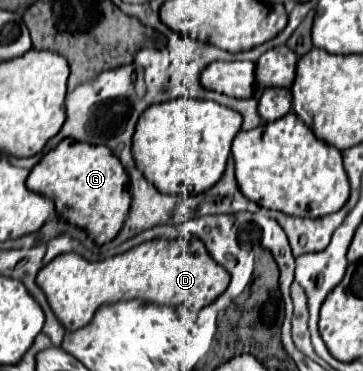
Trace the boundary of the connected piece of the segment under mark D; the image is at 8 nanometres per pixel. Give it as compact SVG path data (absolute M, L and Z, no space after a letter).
M199 238L187 242L151 240L101 262L87 262L79 254L61 254L39 270L37 286L45 292L55 318L71 332L87 326L99 306L133 298L165 306L185 304L189 310L201 310L225 292L229 274L209 256Z

